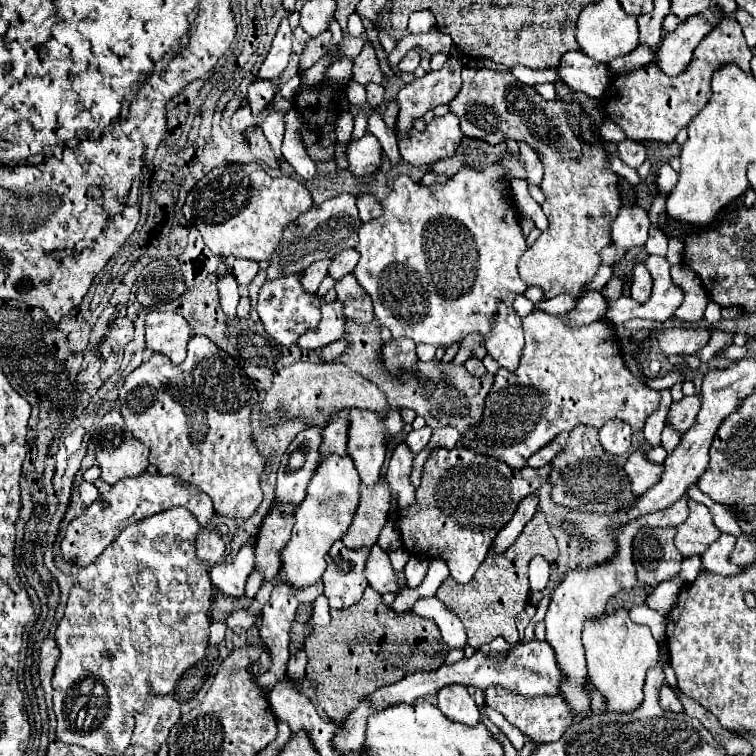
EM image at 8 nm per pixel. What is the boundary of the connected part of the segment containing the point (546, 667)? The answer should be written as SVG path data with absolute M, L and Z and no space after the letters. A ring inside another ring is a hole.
M496 638L490 644L476 650L476 654L472 658L464 658L452 666L444 664L432 672L414 672L392 686L384 686L384 688L376 690L370 696L372 704L362 702L354 712L350 712L348 730L344 730L344 734L336 734L336 746L340 746L342 754L348 754L348 750L356 750L356 746L360 746L360 742L364 742L364 722L368 720L368 714L376 714L378 710L384 710L384 706L380 706L380 702L386 700L388 704L400 704L400 702L414 704L418 698L434 694L440 688L452 686L452 684L474 686L480 690L486 690L488 686L502 686L502 688L518 692L526 698L552 696L552 694L556 694L556 686L560 684L560 670L556 670L556 660L554 660L554 654L552 654L552 648L548 646L548 642L530 640L530 642L508 644L502 638Z

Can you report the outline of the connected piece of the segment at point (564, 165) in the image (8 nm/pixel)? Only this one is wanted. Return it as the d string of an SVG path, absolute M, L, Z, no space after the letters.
M464 68L464 86L458 92L458 96L450 102L450 112L454 112L460 118L460 130L464 136L470 138L480 138L486 140L488 144L502 144L506 140L524 140L528 142L534 150L540 150L540 158L544 158L544 182L540 184L542 192L546 194L546 202L542 204L542 210L550 222L548 230L542 232L542 236L528 248L528 252L520 258L518 270L520 276L530 282L530 286L538 286L544 290L548 298L554 298L558 294L572 294L574 298L582 296L584 284L592 280L600 266L600 256L598 252L602 246L612 244L610 236L610 224L618 216L620 210L620 194L616 188L618 176L608 172L608 154L604 148L592 146L590 142L580 142L572 130L568 130L568 114L576 114L582 118L582 108L574 102L564 102L564 100L544 100L532 86L526 86L518 82L510 72L498 72L490 68Z

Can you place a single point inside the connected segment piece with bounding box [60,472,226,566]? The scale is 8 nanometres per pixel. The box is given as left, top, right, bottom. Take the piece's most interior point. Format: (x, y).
(132, 499)

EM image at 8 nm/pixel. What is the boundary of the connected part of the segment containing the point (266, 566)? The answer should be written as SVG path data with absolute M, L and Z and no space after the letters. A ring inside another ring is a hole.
M276 506L266 516L256 536L256 570L264 574L264 582L270 582L280 572L280 550L290 538L294 526L294 508Z

